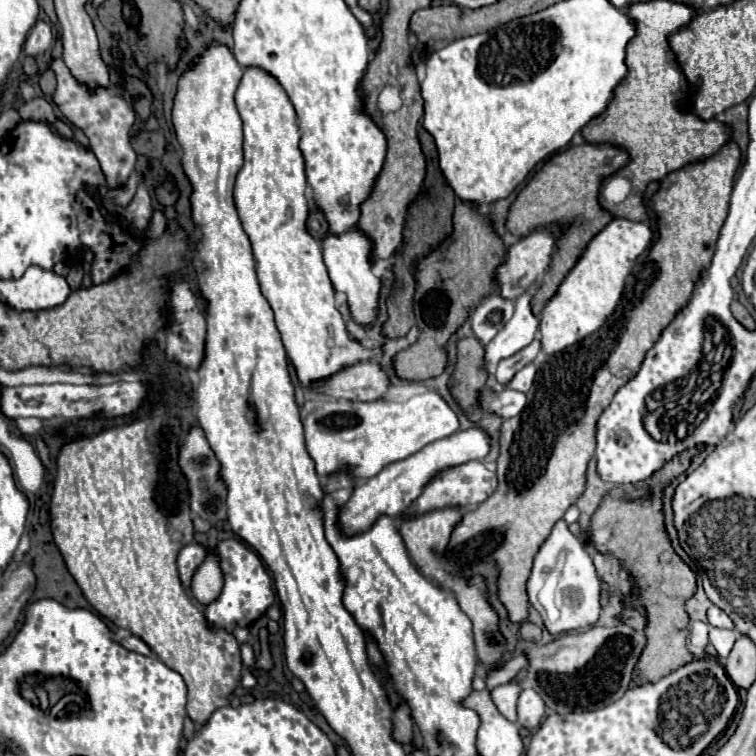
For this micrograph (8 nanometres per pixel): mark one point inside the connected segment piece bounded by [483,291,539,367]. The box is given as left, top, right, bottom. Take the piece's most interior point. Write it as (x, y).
(520, 331)

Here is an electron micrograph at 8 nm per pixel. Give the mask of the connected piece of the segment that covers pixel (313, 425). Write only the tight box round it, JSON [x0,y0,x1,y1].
[299,388,459,479]

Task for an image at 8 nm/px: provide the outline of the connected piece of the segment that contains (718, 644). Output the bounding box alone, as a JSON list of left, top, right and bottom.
[709,627,737,657]

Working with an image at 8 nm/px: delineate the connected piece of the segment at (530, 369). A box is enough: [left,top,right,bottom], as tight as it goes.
[507,365,535,393]

